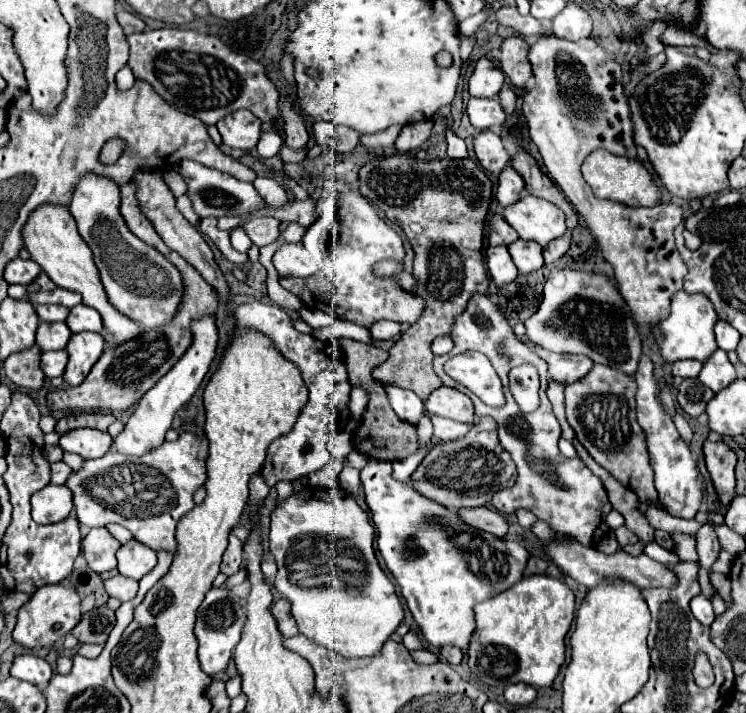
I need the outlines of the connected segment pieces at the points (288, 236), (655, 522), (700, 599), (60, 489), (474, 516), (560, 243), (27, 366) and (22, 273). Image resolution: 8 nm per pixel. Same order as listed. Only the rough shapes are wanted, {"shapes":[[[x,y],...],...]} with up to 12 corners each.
{"shapes":[[[290,222],[282,236],[286,242],[302,242],[304,226]],[[648,506],[646,518],[656,530],[694,534],[702,526],[695,519],[673,517]],[[702,594],[692,598],[694,618],[704,626],[714,622],[712,602]],[[48,484],[32,496],[38,524],[66,520],[74,510],[72,492]],[[486,506],[460,510],[458,514],[472,528],[502,530],[508,534],[508,522],[496,510]],[[570,234],[544,248],[546,264],[558,262],[570,248]],[[40,346],[14,352],[4,374],[18,388],[44,386]],[[10,260],[4,270],[8,284],[28,286],[42,268],[34,260]]]}

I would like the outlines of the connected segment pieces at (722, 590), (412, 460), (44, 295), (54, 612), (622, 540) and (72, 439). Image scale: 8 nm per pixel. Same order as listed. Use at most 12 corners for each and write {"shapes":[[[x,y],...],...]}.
{"shapes":[[[718,572],[710,574],[718,594],[730,606],[730,580]],[[426,448],[408,456],[404,462],[394,462],[394,476],[408,480],[426,454]],[[70,290],[36,292],[28,296],[34,304],[62,304],[74,308],[82,302]],[[38,588],[18,610],[14,640],[54,646],[80,622],[80,598]],[[626,526],[614,534],[621,547],[636,544],[638,536]],[[80,428],[62,434],[60,448],[84,460],[102,458],[114,438]]]}

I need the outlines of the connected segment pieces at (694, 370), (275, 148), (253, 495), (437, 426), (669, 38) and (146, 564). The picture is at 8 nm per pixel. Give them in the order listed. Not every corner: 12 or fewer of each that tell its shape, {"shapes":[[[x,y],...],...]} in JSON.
{"shapes":[[[678,360],[672,364],[672,376],[696,378],[700,360]],[[262,132],[256,150],[262,158],[276,156],[282,148],[282,136]],[[252,476],[250,502],[258,504],[268,496],[260,476]],[[432,416],[434,436],[440,442],[458,440],[468,424]],[[668,26],[660,42],[664,46],[702,46],[704,40]],[[140,542],[124,544],[118,572],[140,580],[156,566],[156,552]]]}

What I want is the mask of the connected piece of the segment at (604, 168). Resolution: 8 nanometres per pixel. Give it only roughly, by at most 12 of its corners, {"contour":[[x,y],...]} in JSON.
{"contour":[[600,148],[582,176],[600,198],[628,206],[660,202],[640,160]]}

